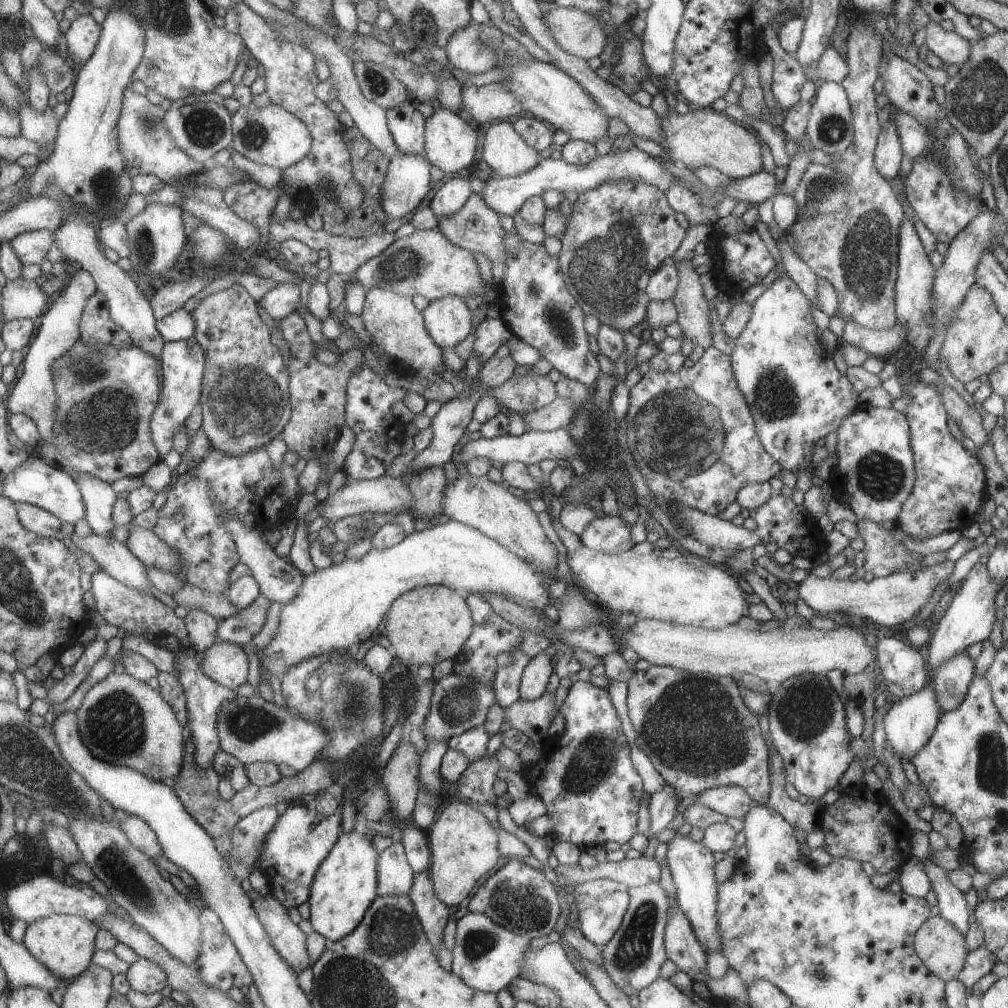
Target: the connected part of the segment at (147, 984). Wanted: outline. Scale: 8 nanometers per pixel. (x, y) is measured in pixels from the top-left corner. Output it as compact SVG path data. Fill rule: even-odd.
M143 957L128 966L125 976L130 988L144 995L159 993L167 986L166 974L159 965Z

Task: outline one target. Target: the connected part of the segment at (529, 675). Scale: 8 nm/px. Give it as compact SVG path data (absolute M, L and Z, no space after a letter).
M540 651L529 658L523 667L518 684L520 698L528 701L539 698L539 695L545 692L547 679L551 674L551 657L546 653Z

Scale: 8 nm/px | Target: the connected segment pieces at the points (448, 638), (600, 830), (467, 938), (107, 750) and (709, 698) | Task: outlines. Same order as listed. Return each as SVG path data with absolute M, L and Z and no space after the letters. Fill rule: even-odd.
M425 585L404 592L391 603L384 618L385 636L390 642L390 650L401 663L411 669L415 669L421 664L429 664L433 667L442 660L452 659L472 631L472 618L464 595L441 585Z
M575 681L569 687L565 698L561 701L558 712L563 715L564 731L556 737L555 740L545 740L539 750L541 757L535 763L527 766L524 774L525 781L529 784L530 788L533 789L533 791L535 789L538 790L537 798L545 805L546 814L555 824L553 838L557 838L561 843L571 843L572 845L579 845L580 847L597 846L597 844L604 845L607 840L618 842L620 845L624 842L629 842L637 832L637 827L635 827L635 824L637 824L637 810L639 810L639 800L641 799L644 790L641 777L635 772L634 766L632 765L630 748L625 735L623 734L619 717L612 705L607 688L595 687L591 685L589 681Z
M467 913L456 920L456 934L452 949L452 963L450 971L460 978L467 986L478 991L496 994L499 990L507 988L508 984L520 977L520 968L524 951L529 946L529 941L522 934L515 934L502 926L495 924L487 915L481 913Z
M111 671L85 693L75 716L79 736L93 757L112 765L132 768L153 781L169 780L181 770L184 756L182 726L160 693L152 690L145 682L135 680L125 672L117 674Z
M649 665L644 671L635 671L632 677L626 682L627 696L626 705L629 720L637 732L637 744L643 751L643 754L649 758L653 768L663 778L665 784L672 786L679 794L684 796L696 796L707 789L713 787L735 785L741 787L758 805L765 805L769 796L769 781L768 781L768 764L767 764L767 746L761 735L759 724L757 723L757 715L753 714L743 702L737 682L732 676L713 677L701 673L690 673L673 667L663 665Z

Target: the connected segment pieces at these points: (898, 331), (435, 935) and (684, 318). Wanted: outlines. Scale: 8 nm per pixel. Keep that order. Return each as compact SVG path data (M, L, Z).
M847 321L839 340L858 346L869 355L886 358L891 350L904 344L904 330L905 328L897 322L890 329L876 331Z
M428 871L413 875L407 896L411 899L417 920L437 957L442 943L442 930L449 919L449 907L436 897Z
M690 260L675 263L675 266L678 272L678 285L671 301L677 311L676 322L680 326L685 339L689 339L694 346L701 346L706 350L706 348L711 347L712 330L707 301L703 297L701 285L699 285L699 275L692 269Z

